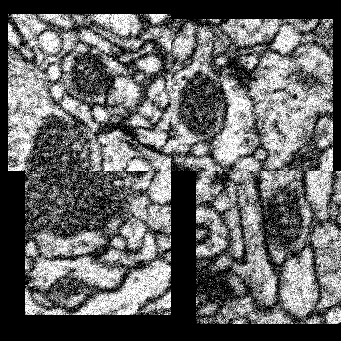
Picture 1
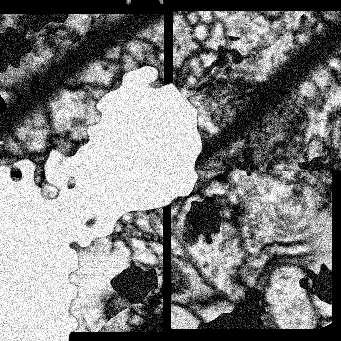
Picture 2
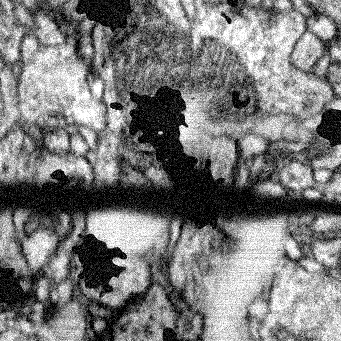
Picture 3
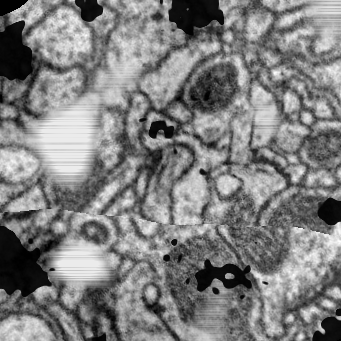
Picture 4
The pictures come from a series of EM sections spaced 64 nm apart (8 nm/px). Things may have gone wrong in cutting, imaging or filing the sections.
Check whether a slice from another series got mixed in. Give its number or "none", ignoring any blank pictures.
none

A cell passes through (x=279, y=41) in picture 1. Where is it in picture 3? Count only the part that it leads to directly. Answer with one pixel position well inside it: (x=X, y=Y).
(x=259, y=310)

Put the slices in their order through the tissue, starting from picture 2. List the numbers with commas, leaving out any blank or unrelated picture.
2, 3, 4, 1

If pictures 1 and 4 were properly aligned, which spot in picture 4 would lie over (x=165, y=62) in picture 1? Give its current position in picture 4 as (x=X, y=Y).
(x=276, y=86)

